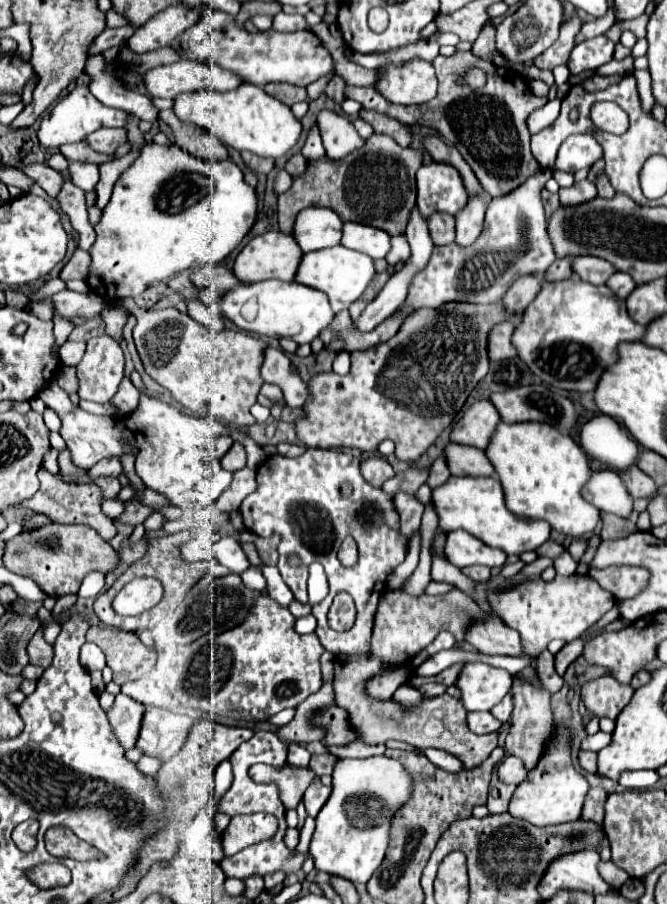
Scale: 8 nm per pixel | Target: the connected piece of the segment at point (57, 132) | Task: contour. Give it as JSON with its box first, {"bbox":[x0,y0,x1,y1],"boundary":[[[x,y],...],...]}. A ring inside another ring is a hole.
{"bbox":[38,86,128,148],"boundary":[[[76,86],[68,96],[58,100],[56,106],[42,118],[40,130],[38,130],[38,140],[46,148],[56,148],[66,142],[80,142],[80,140],[84,140],[86,134],[90,134],[102,126],[120,126],[122,128],[122,126],[126,126],[126,120],[128,120],[128,112],[104,106],[90,94],[88,86]]]}

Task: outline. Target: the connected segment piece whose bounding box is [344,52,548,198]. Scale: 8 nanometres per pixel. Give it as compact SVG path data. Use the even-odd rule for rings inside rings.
M456 52L450 58L436 56L432 60L432 66L438 78L438 94L436 98L420 106L394 104L382 98L382 94L376 88L346 86L344 94L346 98L360 102L364 108L382 112L404 124L420 122L438 130L438 134L448 144L458 148L462 158L470 164L476 178L480 180L484 192L492 198L510 194L510 190L516 190L530 176L538 174L540 166L530 152L530 132L526 118L530 116L530 112L544 106L548 98L534 96L534 92L528 88L526 78L520 72L512 68L494 66L486 60L476 58L472 52ZM472 68L480 68L486 72L486 84L482 88L470 88L460 82L462 74L466 74Z

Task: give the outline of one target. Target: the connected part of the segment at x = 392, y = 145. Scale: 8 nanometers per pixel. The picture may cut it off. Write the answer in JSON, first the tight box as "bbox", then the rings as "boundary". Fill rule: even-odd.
{"bbox":[278,134,422,236],"boundary":[[[372,134],[366,144],[342,160],[322,158],[308,162],[306,174],[294,178],[288,192],[278,196],[278,226],[292,234],[296,216],[308,206],[334,210],[344,222],[358,222],[386,230],[390,236],[404,234],[416,206],[416,170],[422,166],[422,150],[402,148],[386,134]]]}

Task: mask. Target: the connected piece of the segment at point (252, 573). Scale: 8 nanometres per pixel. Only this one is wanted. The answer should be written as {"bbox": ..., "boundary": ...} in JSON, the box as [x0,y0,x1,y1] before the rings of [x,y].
{"bbox":[242,568,266,592],"boundary":[[[248,568],[244,574],[242,574],[242,580],[246,586],[254,588],[254,590],[260,590],[264,592],[266,590],[266,578],[262,576],[262,572],[258,568]]]}

